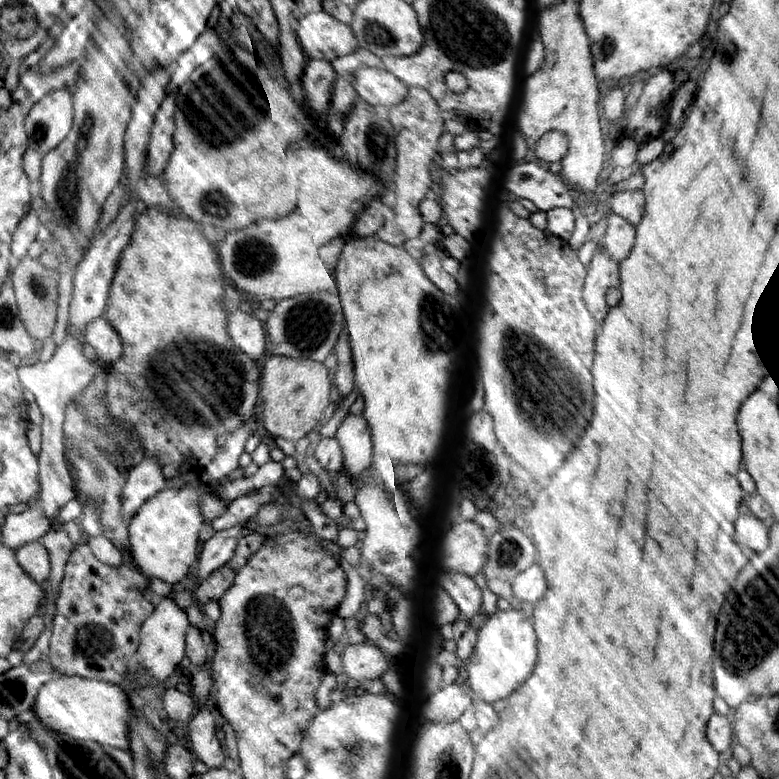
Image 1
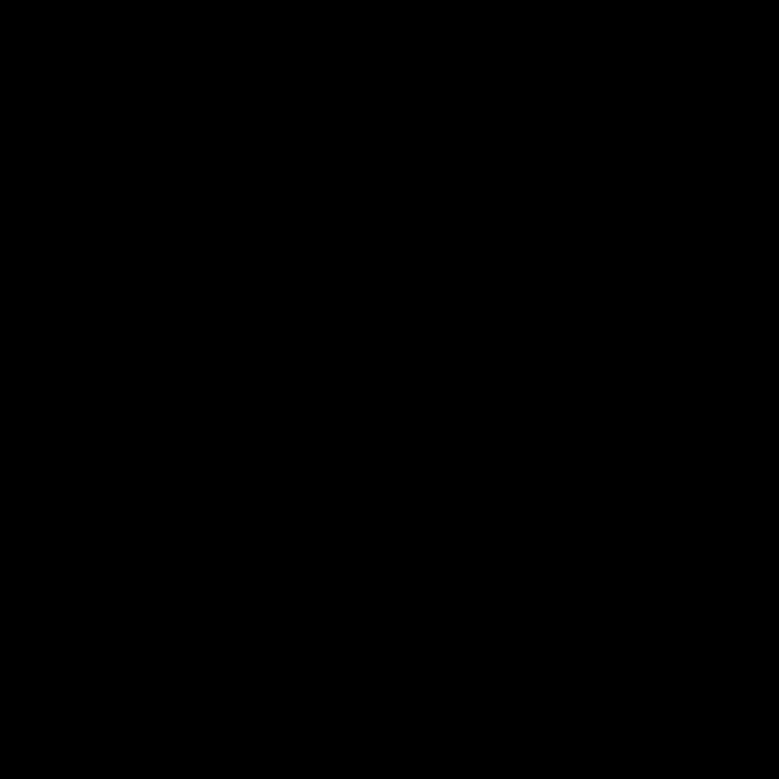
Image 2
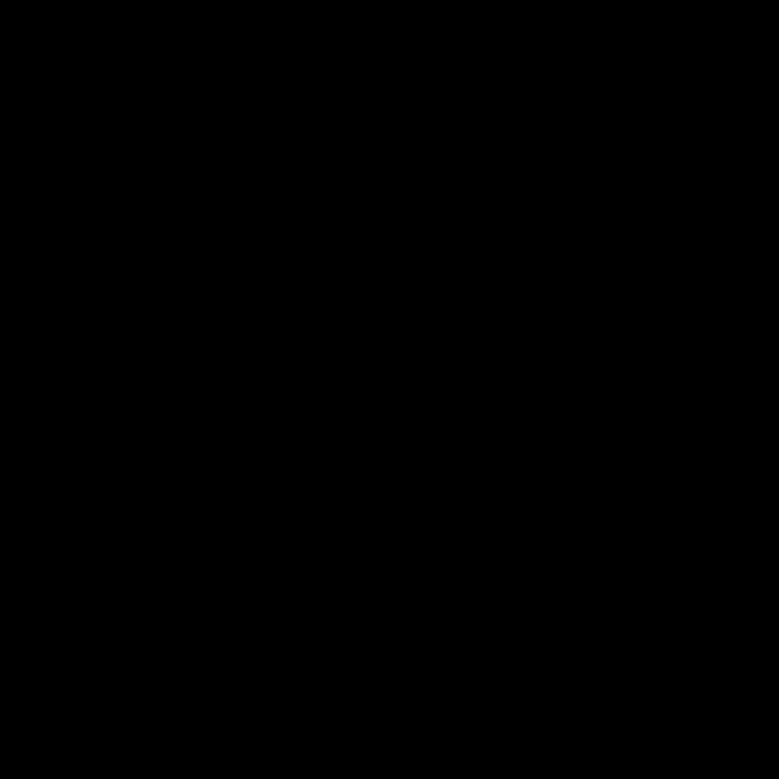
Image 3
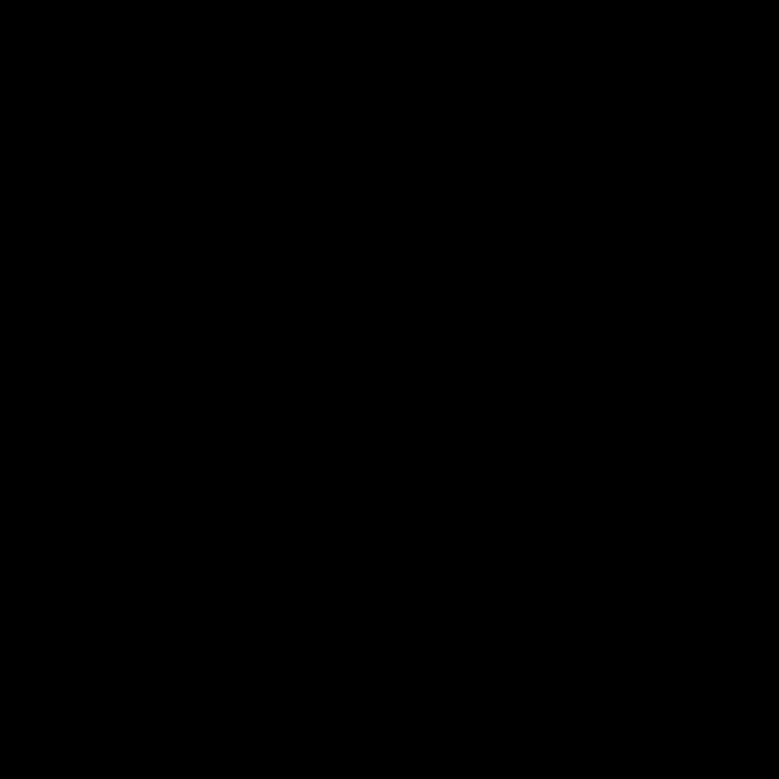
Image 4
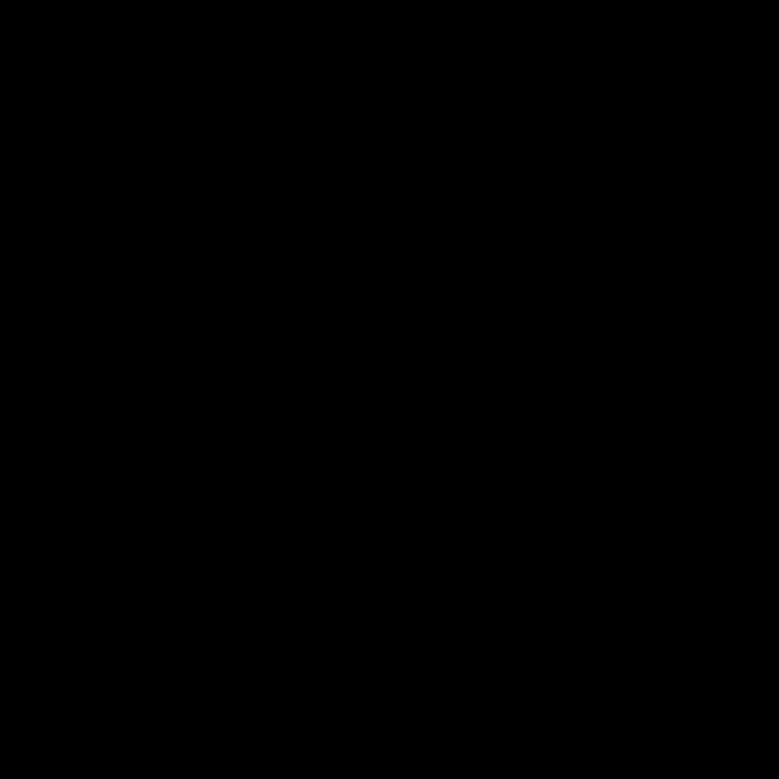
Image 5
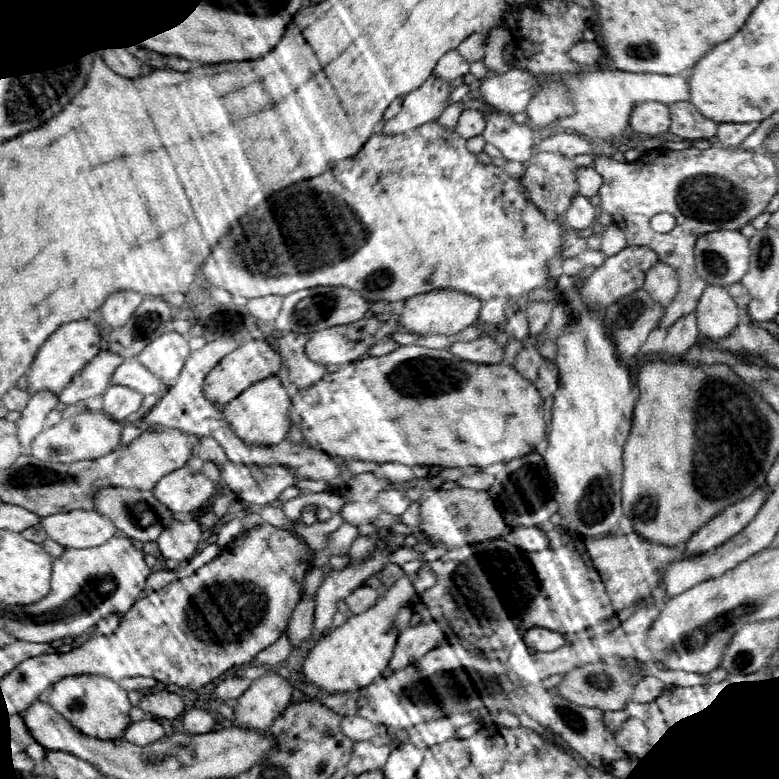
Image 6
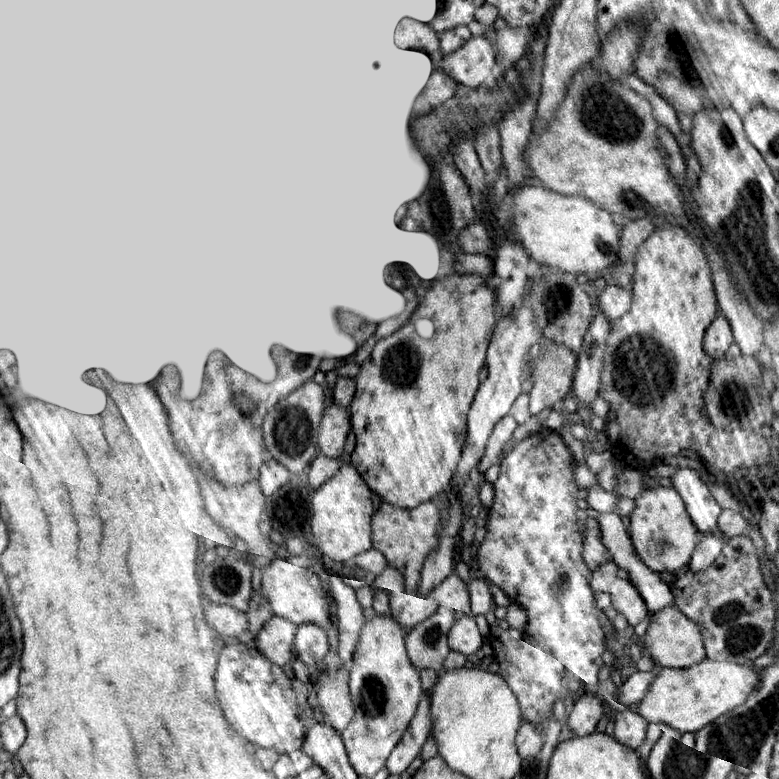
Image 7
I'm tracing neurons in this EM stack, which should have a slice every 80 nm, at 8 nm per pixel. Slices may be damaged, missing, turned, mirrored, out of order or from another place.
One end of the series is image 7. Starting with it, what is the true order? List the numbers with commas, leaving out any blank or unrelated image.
7, 1, 6

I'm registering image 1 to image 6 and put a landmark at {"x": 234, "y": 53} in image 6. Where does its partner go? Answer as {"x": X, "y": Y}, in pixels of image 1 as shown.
{"x": 747, "y": 439}

